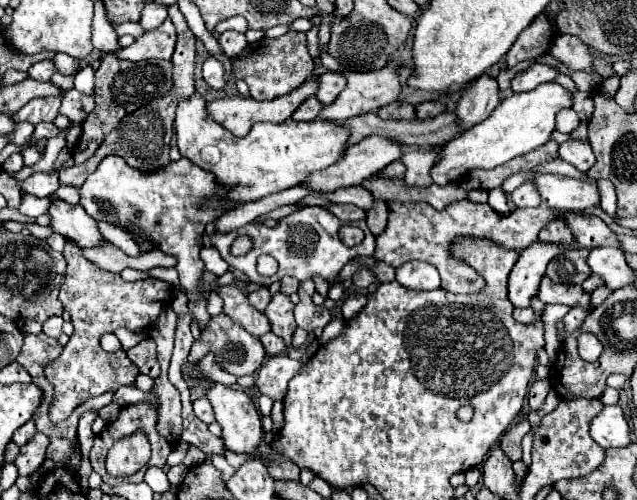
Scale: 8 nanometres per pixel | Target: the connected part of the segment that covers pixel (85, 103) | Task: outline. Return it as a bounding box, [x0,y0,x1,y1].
[60,89,96,123]

